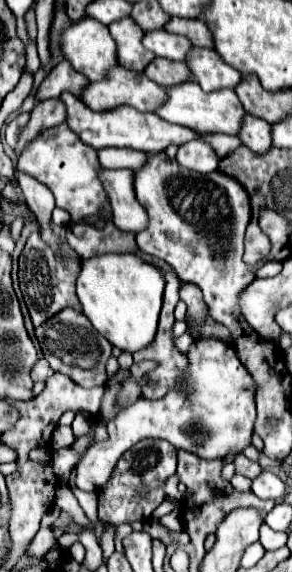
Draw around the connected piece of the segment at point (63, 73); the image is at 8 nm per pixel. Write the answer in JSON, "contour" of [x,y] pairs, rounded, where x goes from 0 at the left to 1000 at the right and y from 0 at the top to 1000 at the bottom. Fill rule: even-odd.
{"contour":[[[216,107],[182,117],[182,124],[154,135],[154,142],[130,154],[120,171],[144,177],[168,171],[205,170],[216,159],[243,159],[277,173],[277,152],[291,152],[305,138],[291,138],[277,128],[250,124],[236,107]]]}

